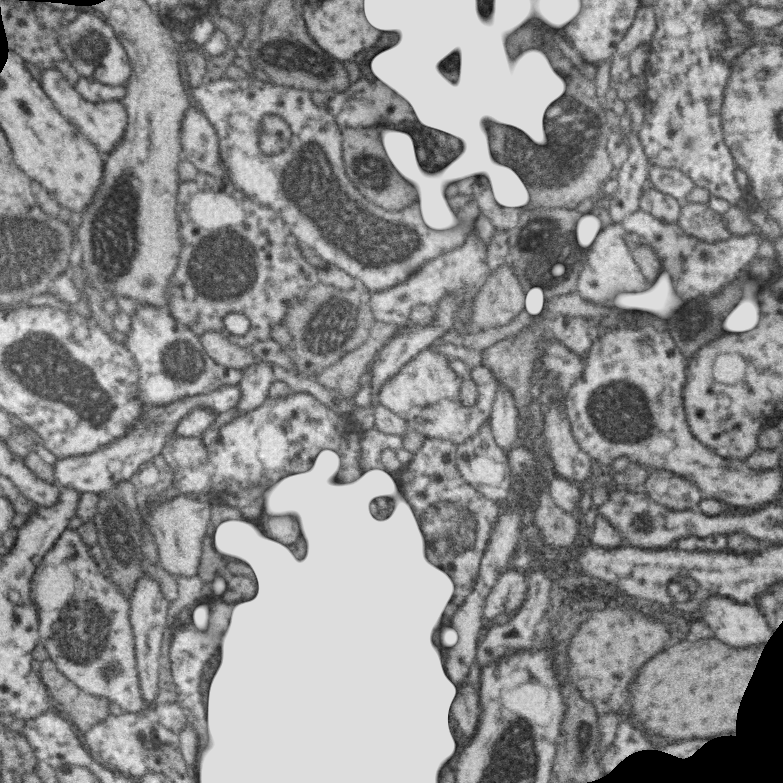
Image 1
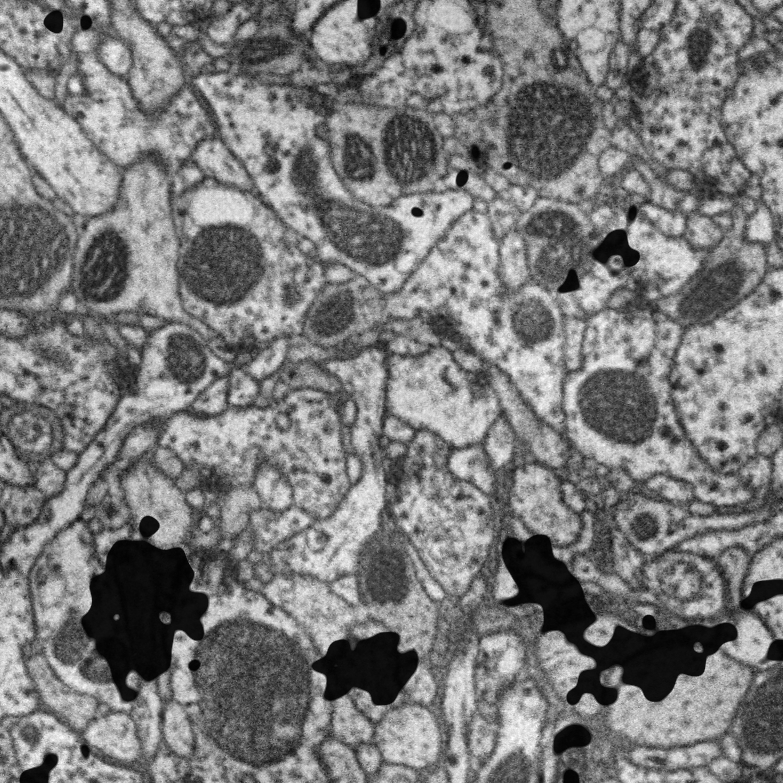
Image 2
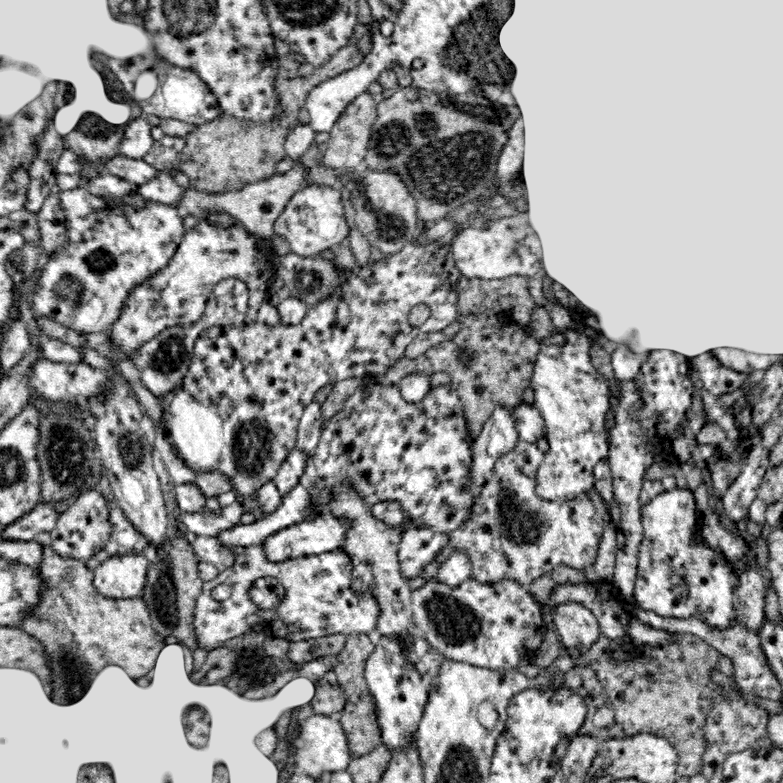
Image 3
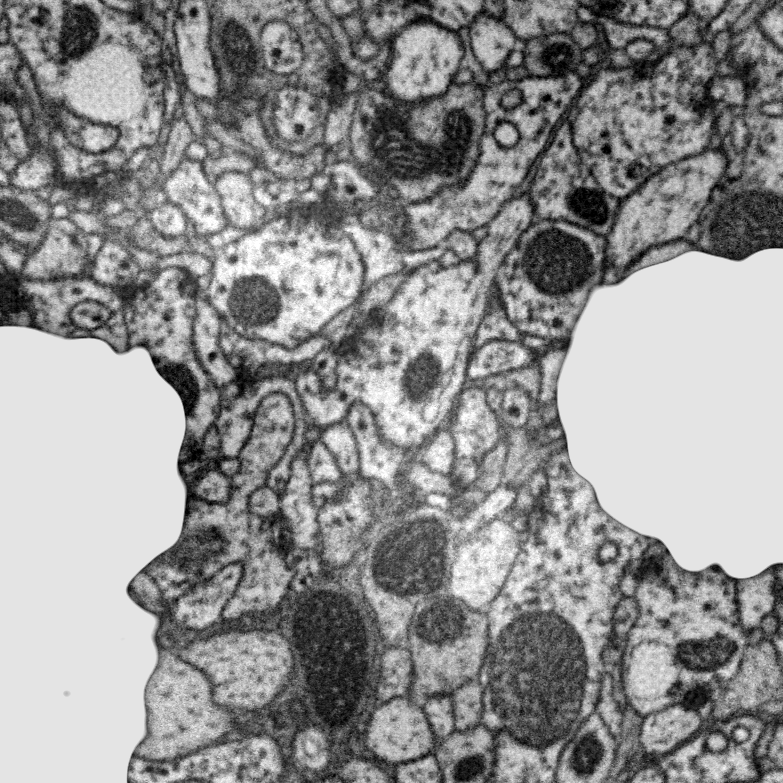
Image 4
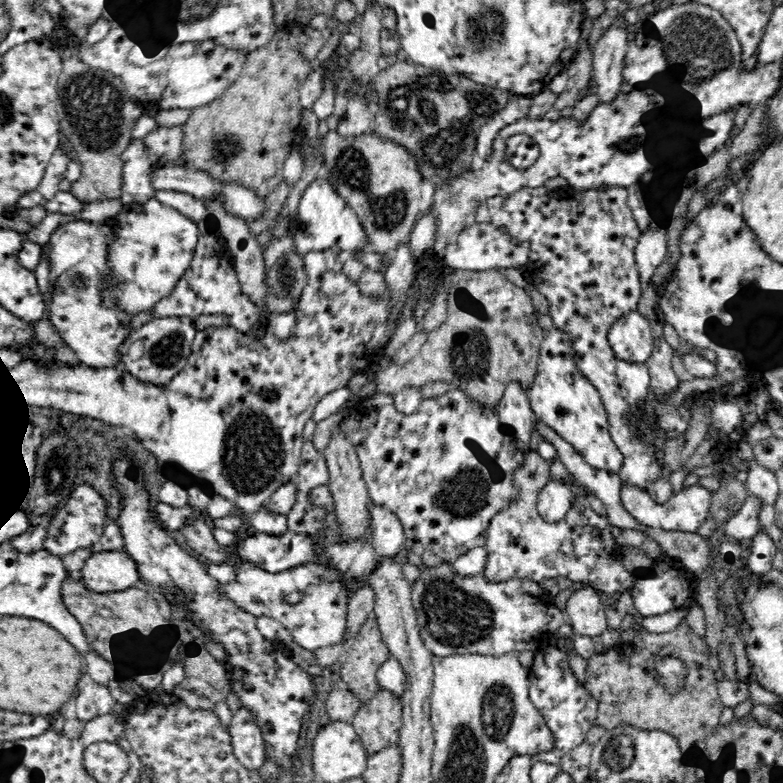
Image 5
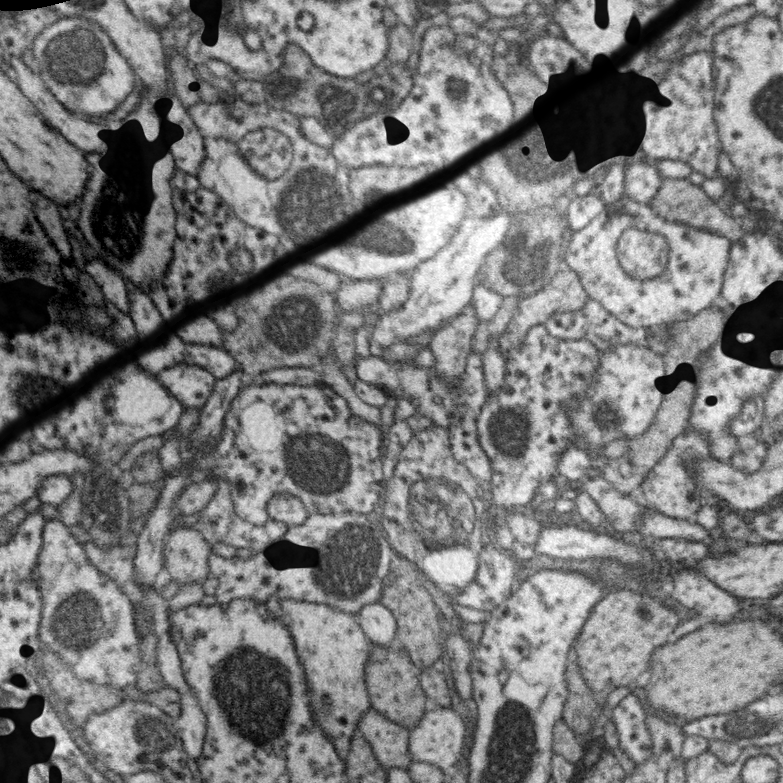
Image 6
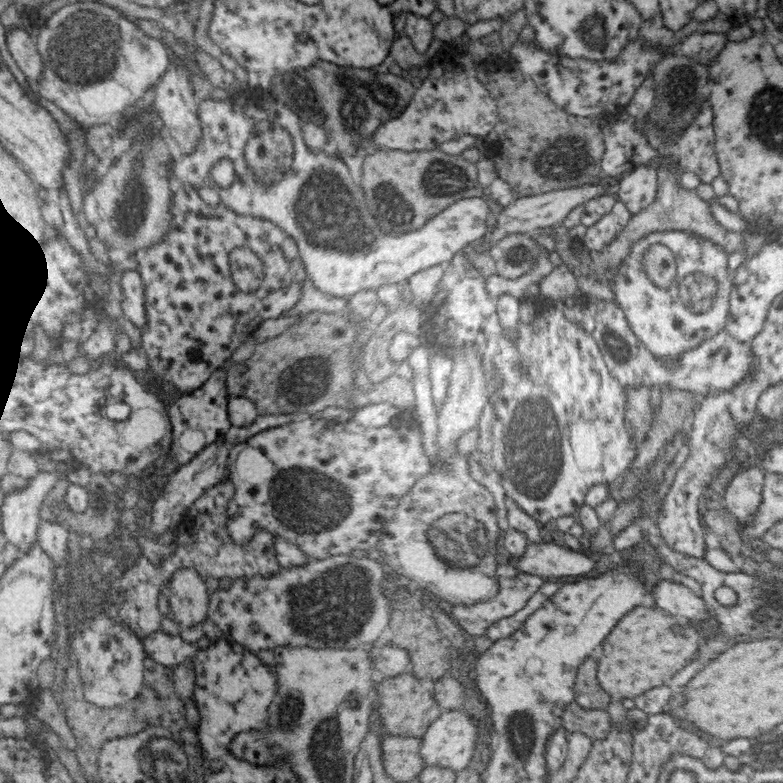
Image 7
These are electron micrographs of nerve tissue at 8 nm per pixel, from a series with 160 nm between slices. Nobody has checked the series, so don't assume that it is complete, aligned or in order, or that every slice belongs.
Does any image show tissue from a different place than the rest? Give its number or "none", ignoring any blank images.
none

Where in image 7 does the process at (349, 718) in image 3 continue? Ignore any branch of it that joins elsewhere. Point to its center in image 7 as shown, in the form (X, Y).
(408, 711)

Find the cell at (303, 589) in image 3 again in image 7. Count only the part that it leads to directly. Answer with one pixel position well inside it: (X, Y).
(516, 586)

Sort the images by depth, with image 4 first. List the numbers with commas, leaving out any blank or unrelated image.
4, 2, 1, 6, 7, 5, 3

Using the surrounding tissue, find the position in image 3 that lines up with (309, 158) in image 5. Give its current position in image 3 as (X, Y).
(306, 177)

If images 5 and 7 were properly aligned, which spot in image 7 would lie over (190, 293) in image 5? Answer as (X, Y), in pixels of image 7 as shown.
(595, 283)

